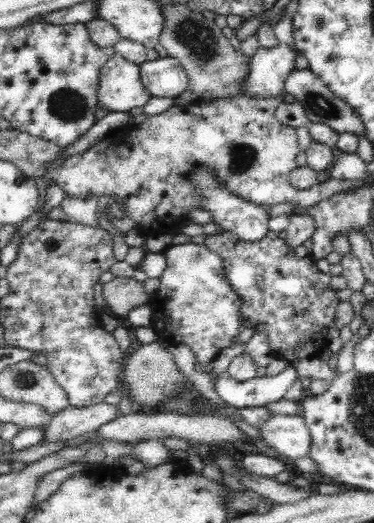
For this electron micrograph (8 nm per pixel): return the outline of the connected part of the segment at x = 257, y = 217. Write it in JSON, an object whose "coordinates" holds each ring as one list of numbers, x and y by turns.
{"coordinates":[[198,167,190,176,189,180,195,184,198,190,198,197,201,198,201,208,210,210,214,214,214,223,218,224,224,231,233,233,238,239,246,242,261,240,268,232,268,212,265,206,255,205,242,197,238,197,228,189,220,187,216,179,202,167]]}

